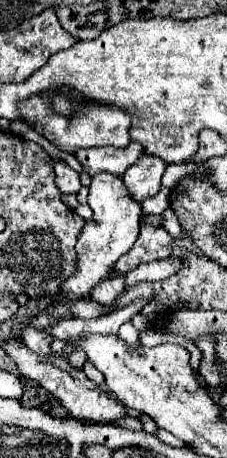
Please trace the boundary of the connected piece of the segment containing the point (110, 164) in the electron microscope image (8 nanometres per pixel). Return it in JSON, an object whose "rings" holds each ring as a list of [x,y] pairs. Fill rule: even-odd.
{"rings":[[[132,141],[126,149],[90,147],[90,149],[80,149],[74,155],[80,161],[82,169],[92,177],[100,171],[106,171],[112,175],[124,175],[124,171],[130,165],[134,165],[142,153],[144,153],[144,147],[136,141]]]}

